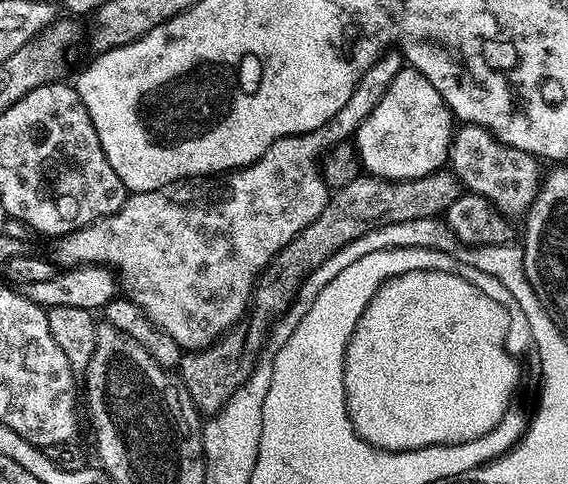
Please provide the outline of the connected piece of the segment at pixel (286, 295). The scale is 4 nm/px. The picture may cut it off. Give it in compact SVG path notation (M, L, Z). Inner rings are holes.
M450 169L434 170L429 176L406 178L395 182L391 178L360 176L351 183L336 189L328 197L325 208L309 228L305 228L273 259L259 276L255 284L253 305L249 310L251 327L243 334L243 342L235 338L232 342L220 341L214 346L198 352L184 353L177 367L181 385L200 411L216 412L231 398L254 369L257 355L263 349L273 323L293 304L295 293L306 278L329 256L342 246L365 236L371 230L388 222L425 220L446 215L447 209L461 193L461 183Z

